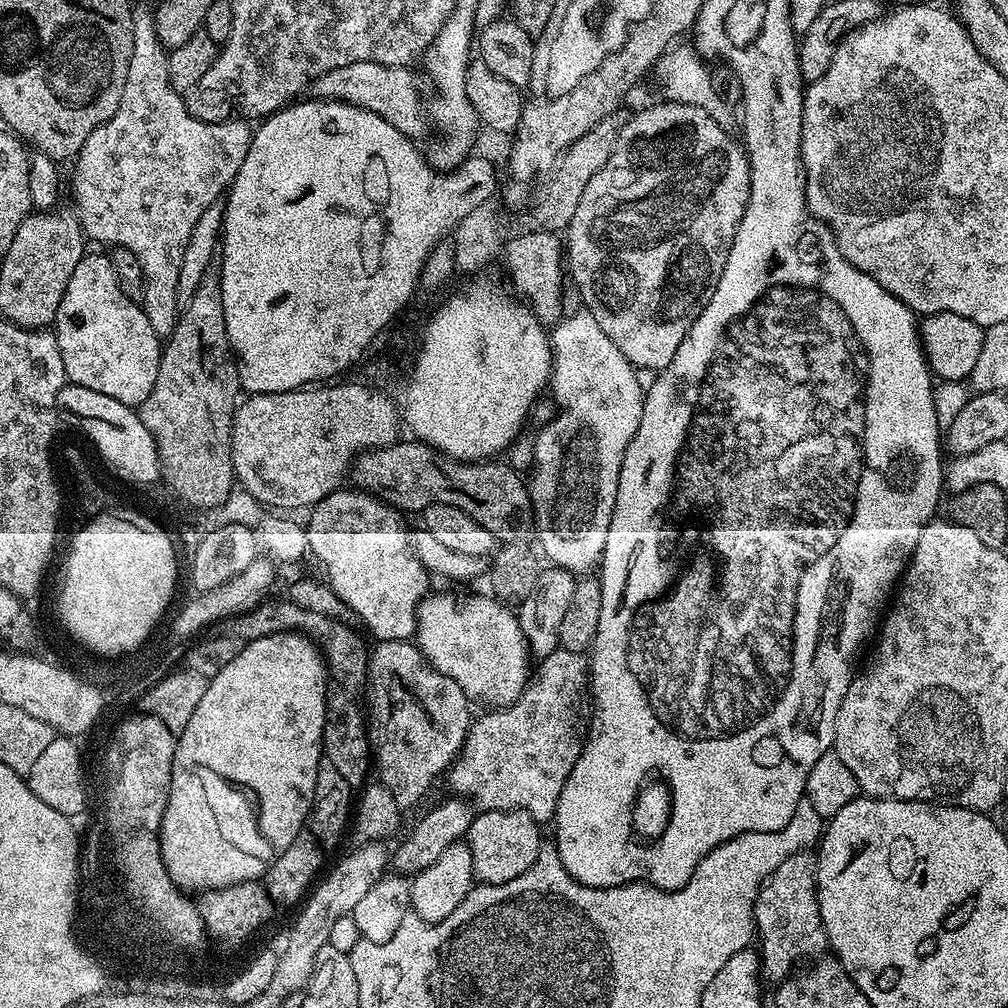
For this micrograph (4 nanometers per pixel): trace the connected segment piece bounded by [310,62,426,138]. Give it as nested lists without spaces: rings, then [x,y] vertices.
[[[350,62],[350,66],[338,66],[338,70],[330,70],[313,80],[310,92],[313,97],[321,100],[340,100],[343,104],[353,104],[370,114],[378,114],[378,118],[390,122],[390,126],[394,126],[394,130],[398,130],[403,136],[416,138],[424,128],[424,120],[426,124],[426,104],[420,101],[416,80],[408,71],[407,67],[395,68],[374,62]]]

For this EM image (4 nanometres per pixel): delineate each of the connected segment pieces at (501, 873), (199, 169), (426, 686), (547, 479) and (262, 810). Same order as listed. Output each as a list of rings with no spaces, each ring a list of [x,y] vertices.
[[[515,808],[509,812],[477,811],[472,817],[472,825],[468,827],[466,837],[466,843],[472,855],[473,877],[482,884],[505,884],[518,878],[518,874],[530,870],[530,866],[534,866],[542,847],[540,828],[541,825],[538,821],[529,812],[521,808]]]
[[[137,11],[134,16],[134,50],[130,54],[130,70],[126,78],[126,86],[122,90],[122,102],[114,114],[114,118],[107,120],[82,146],[80,155],[75,157],[74,165],[76,169],[72,172],[72,192],[76,195],[76,208],[81,229],[89,241],[92,240],[112,240],[117,245],[125,247],[138,258],[141,263],[142,274],[144,275],[144,298],[142,307],[150,326],[154,326],[154,334],[161,338],[171,336],[176,329],[176,321],[181,312],[178,306],[178,270],[182,266],[182,254],[186,250],[186,242],[190,238],[190,230],[194,230],[194,225],[198,223],[198,217],[206,206],[217,203],[225,195],[226,189],[231,185],[232,179],[238,174],[242,162],[248,153],[248,147],[252,141],[253,129],[248,128],[249,121],[244,118],[229,118],[218,122],[202,122],[188,113],[188,107],[184,104],[184,97],[179,92],[172,89],[168,82],[168,52],[160,44],[157,34],[155,34],[155,22],[151,11]]]
[[[381,640],[371,649],[368,658],[368,683],[366,685],[366,697],[368,696],[368,710],[366,706],[366,731],[368,734],[368,743],[372,745],[372,756],[376,760],[376,768],[374,764],[374,772],[378,775],[379,783],[391,790],[394,798],[401,806],[407,804],[416,804],[428,791],[432,788],[432,783],[436,779],[443,777],[446,770],[451,769],[455,759],[460,755],[464,747],[464,739],[468,737],[468,726],[470,723],[470,715],[468,716],[468,707],[470,701],[466,693],[462,690],[462,686],[458,686],[458,682],[454,682],[454,678],[446,678],[446,674],[435,672],[431,664],[421,655],[420,649],[415,643],[407,640]]]
[[[586,310],[579,311],[557,320],[550,332],[550,393],[556,399],[560,413],[537,434],[536,445],[532,448],[532,477],[529,475],[526,480],[532,503],[534,540],[540,543],[539,551],[542,556],[544,551],[543,559],[548,559],[549,565],[565,568],[573,574],[587,573],[601,563],[606,534],[610,530],[612,511],[616,505],[622,462],[634,434],[638,434],[646,391],[638,386],[636,369],[624,357],[622,350],[618,350],[618,346],[606,338],[598,322],[594,322]]]
[[[295,630],[273,632],[266,638],[247,641],[237,652],[235,658],[226,666],[222,666],[220,672],[208,680],[208,689],[206,694],[202,694],[202,702],[198,702],[186,726],[178,734],[176,753],[172,763],[172,777],[168,787],[168,805],[160,823],[160,858],[176,887],[192,894],[200,894],[205,890],[228,888],[233,884],[259,881],[267,872],[268,867],[280,857],[280,851],[290,846],[290,842],[294,842],[294,838],[298,838],[298,834],[305,831],[306,821],[312,810],[312,801],[316,798],[314,786],[322,763],[324,719],[328,709],[329,695],[328,666],[324,663],[319,648],[309,637]]]

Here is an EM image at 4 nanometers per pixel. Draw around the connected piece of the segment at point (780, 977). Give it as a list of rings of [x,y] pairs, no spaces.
[[[801,850],[790,854],[778,870],[764,881],[764,887],[761,888],[756,899],[756,926],[760,946],[758,945],[759,957],[762,961],[762,972],[765,977],[768,976],[775,982],[783,982],[793,975],[795,966],[799,960],[804,960],[807,956],[816,958],[828,948],[828,936],[824,933],[824,923],[822,914],[818,906],[818,894],[816,893],[816,856],[808,850]]]

